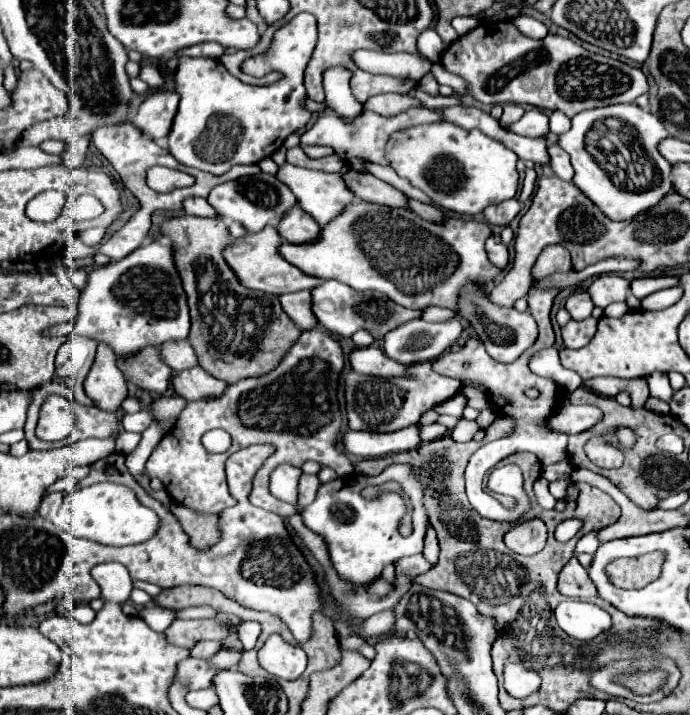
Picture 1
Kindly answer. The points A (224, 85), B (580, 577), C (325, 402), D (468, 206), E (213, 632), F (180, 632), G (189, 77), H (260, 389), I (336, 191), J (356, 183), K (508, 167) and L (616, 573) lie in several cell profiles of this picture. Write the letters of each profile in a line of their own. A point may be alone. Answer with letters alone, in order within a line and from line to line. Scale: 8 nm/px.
A G
B
C H
D K
E F
I
J
L

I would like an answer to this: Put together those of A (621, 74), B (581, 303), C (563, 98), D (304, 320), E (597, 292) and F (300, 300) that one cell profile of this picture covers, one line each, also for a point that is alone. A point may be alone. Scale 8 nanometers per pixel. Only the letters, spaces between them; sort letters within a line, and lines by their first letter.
A C
B
D F
E

